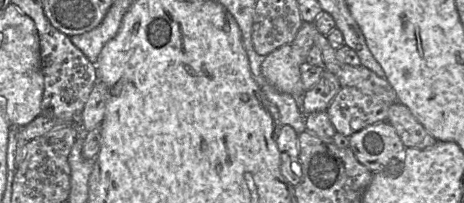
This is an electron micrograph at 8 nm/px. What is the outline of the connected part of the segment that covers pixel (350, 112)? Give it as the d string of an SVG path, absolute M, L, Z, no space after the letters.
M343 86L326 109L335 131L350 137L375 123L387 121L390 103L355 87Z

